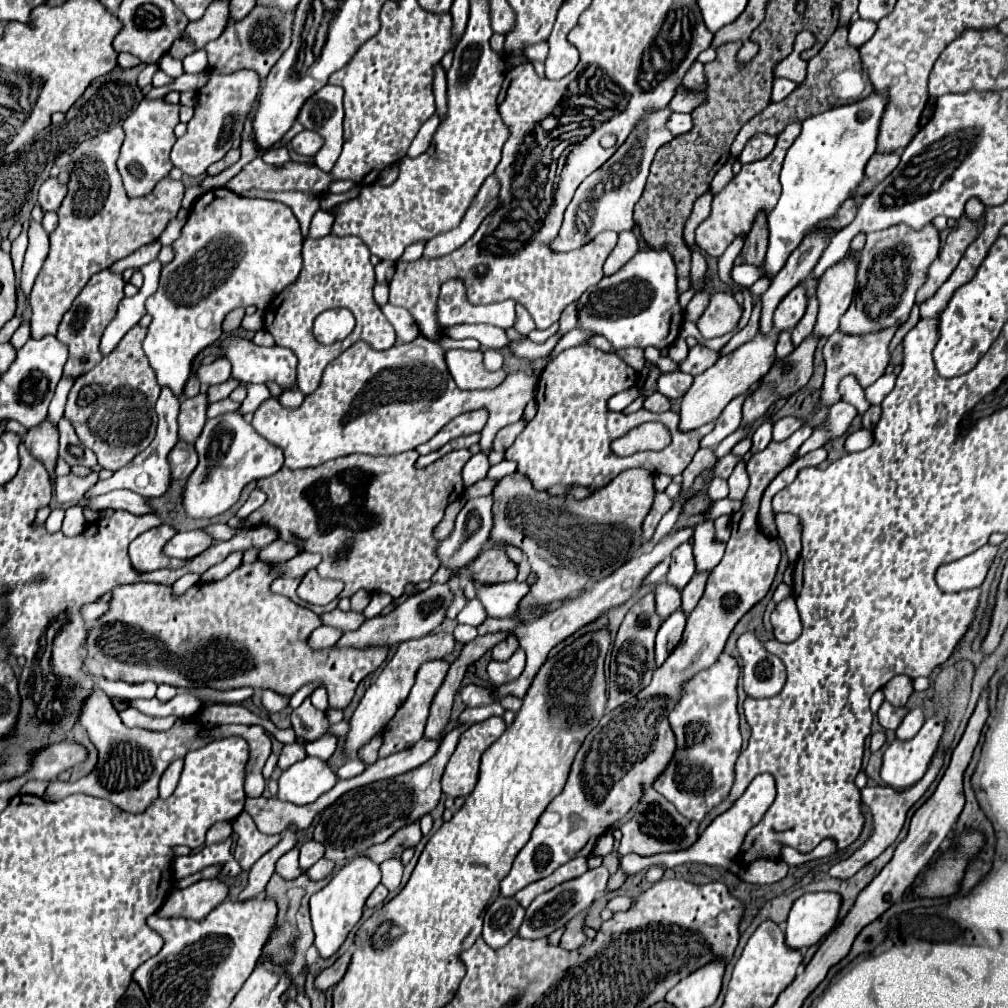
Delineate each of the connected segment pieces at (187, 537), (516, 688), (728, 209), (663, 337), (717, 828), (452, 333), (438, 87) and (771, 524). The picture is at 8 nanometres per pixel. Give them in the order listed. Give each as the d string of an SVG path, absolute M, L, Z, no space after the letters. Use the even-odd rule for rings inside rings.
M191 530L191 532L177 532L169 544L165 544L163 552L169 558L193 558L201 554L205 548L213 544L213 538L201 530Z
M693 526L693 528L677 528L677 530L669 532L669 534L667 534L665 538L661 538L651 550L647 550L647 552L635 556L633 560L627 560L621 568L617 568L617 572L613 572L613 574L607 576L605 580L597 582L593 588L583 590L577 598L565 600L565 602L563 602L559 608L555 608L551 614L545 614L545 616L533 620L531 624L519 624L517 620L509 620L509 618L498 619L488 617L477 627L479 635L482 636L487 633L499 631L515 632L515 636L517 636L521 648L527 652L527 666L525 666L523 674L521 674L517 680L513 680L513 684L503 684L503 686L499 686L497 692L501 692L501 696L513 694L513 696L517 696L517 698L523 698L525 692L527 692L527 688L531 686L531 680L535 678L537 670L543 666L543 662L545 662L545 658L547 658L547 654L549 654L549 650L551 650L553 646L557 646L559 642L563 642L567 636L571 636L573 632L577 632L581 626L585 626L585 624L593 622L595 618L599 618L599 614L603 614L605 610L609 610L609 608L613 608L613 606L619 606L619 604L623 604L625 600L629 600L629 598L639 590L639 586L643 584L645 576L647 576L657 564L661 564L677 546L681 546L683 542L689 542L689 540L693 538L693 530L695 530L695 526Z
M799 122L789 124L777 136L777 144L775 144L773 152L767 158L751 162L751 164L745 164L741 168L741 172L713 198L713 210L711 210L709 218L703 220L697 226L697 246L703 252L707 252L709 256L717 256L719 258L725 252L725 248L733 242L733 238L737 234L747 234L749 232L749 228L753 224L753 218L755 218L755 214L759 210L769 212L777 204L779 192L781 192L779 170L781 170L781 164L783 164L783 158L785 158L789 146L799 136L799 132L801 132L801 124Z
M667 250L637 252L619 272L615 272L613 276L605 276L599 284L595 284L593 288L587 288L587 292L583 292L581 298L577 300L579 330L605 336L615 350L631 348L631 346L637 346L637 348L655 346L663 350L677 340L681 322L683 322L683 310L677 302L677 276L675 276L673 258Z
M759 774L755 776L755 780L747 786L747 790L743 792L743 796L739 800L735 800L733 805L727 812L723 812L717 816L709 828L705 828L705 832L699 836L699 840L695 842L695 846L687 848L687 850L679 850L679 852L671 852L671 854L659 854L659 856L621 856L619 860L619 868L625 870L627 874L637 874L649 866L655 864L663 864L667 868L673 868L685 863L709 864L709 866L719 866L719 868L727 868L731 870L737 864L737 852L745 840L745 832L749 832L749 828L753 828L753 824L761 822L761 816L765 816L765 812L769 810L769 806L775 800L775 780L769 774Z
M457 324L453 328L443 330L445 336L453 340L463 340L463 338L475 338L481 342L483 348L495 348L501 350L509 344L505 330L497 326L487 326L487 324Z
M441 64L435 66L435 78L433 78L433 92L435 92L435 104L437 112L443 118L445 116L445 98L447 98L447 82L445 82L445 70Z
M803 424L787 440L771 440L765 450L755 452L747 462L747 470L745 460L737 462L733 474L729 476L729 498L741 500L741 496L747 492L743 498L743 508L731 516L731 538L727 542L725 556L711 570L703 598L699 600L697 608L687 616L687 626L681 642L669 654L669 658L653 672L649 686L645 686L629 704L621 706L617 714L609 714L589 732L575 756L563 792L547 806L531 834L531 840L517 854L509 876L501 880L503 896L515 896L521 888L549 876L555 868L567 864L575 856L589 856L597 838L611 830L609 826L619 822L633 808L633 804L641 800L641 792L653 786L657 776L669 766L677 750L677 740L673 736L673 730L669 728L667 714L677 704L679 690L685 686L685 680L691 680L699 670L705 670L717 662L717 656L721 656L735 624L759 600L765 598L775 578L781 552L777 540L771 538L777 536L775 513L771 505L773 497L795 480L801 468L819 466L827 458L827 450L817 448L791 464L797 448L811 434L813 428Z

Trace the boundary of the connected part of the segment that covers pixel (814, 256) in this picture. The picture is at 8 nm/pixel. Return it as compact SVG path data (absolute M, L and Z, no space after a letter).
M819 228L817 232L811 232L809 236L803 238L799 248L789 256L781 272L773 278L769 290L761 296L763 298L763 310L761 310L761 332L769 334L773 330L771 316L777 308L777 304L795 288L799 282L803 282L811 272L813 264L821 258L821 252L829 246L829 240L835 236L831 228Z

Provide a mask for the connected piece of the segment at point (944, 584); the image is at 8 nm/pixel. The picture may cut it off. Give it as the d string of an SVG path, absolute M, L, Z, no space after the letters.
M985 544L973 554L949 562L937 570L937 586L943 592L963 592L971 588L979 588L985 580L985 574L997 554L997 546Z

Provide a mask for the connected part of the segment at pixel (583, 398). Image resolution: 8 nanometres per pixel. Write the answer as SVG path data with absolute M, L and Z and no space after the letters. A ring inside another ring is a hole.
M575 346L563 350L540 375L535 396L537 414L515 438L513 446L507 448L505 460L517 462L517 472L527 476L537 492L545 492L555 484L563 484L565 488L573 484L589 488L593 486L593 478L597 474L611 480L629 468L645 468L653 474L667 476L681 474L699 450L699 440L713 430L713 422L683 432L679 430L679 416L673 410L663 414L649 410L639 410L635 414L609 412L607 400L617 392L636 386L637 380L638 372L613 352L601 352L593 346ZM649 420L663 422L669 428L673 442L665 450L638 452L629 457L615 456L611 452L609 444L615 438Z

